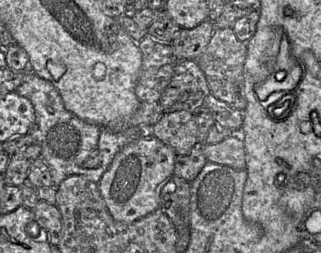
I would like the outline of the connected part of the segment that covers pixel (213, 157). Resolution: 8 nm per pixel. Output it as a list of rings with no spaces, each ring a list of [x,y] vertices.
[[[237,136],[226,137],[214,144],[205,143],[202,151],[207,161],[226,165],[236,170],[246,169],[244,141]]]

